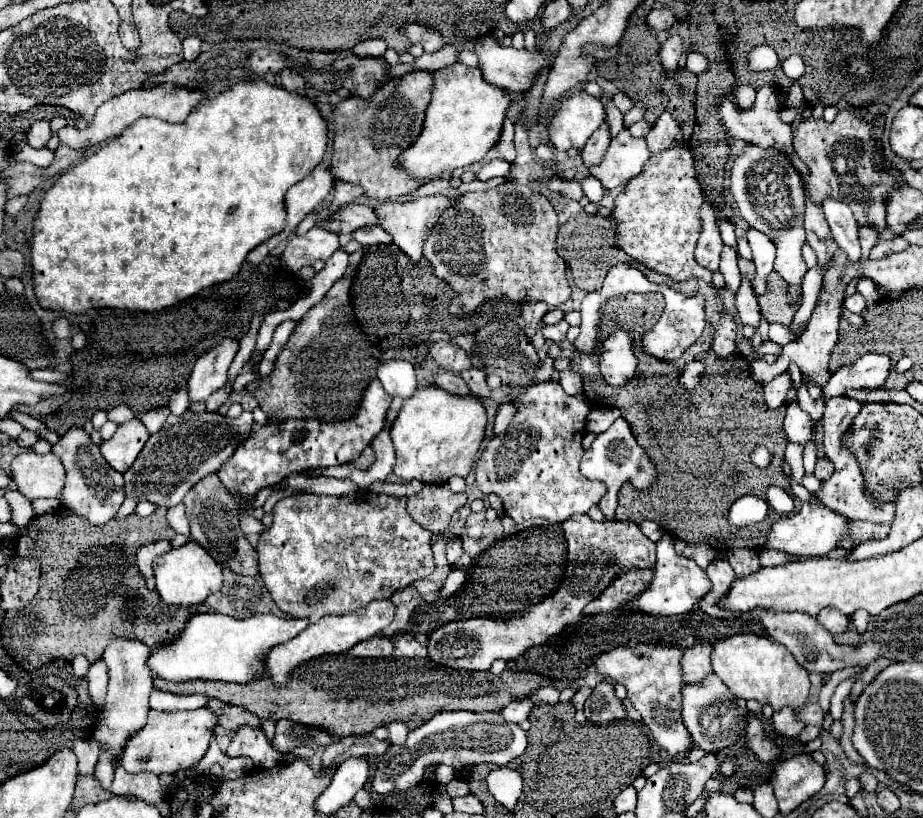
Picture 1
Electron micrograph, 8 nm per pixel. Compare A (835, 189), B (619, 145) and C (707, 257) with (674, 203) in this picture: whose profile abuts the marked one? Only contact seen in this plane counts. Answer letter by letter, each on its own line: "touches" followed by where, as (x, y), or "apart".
A: apart
B: touches (639, 172)
C: touches (698, 241)

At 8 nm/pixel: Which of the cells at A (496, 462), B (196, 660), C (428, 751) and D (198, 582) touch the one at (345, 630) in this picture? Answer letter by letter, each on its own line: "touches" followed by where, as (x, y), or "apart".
A: apart
B: touches (279, 644)
C: apart
D: apart

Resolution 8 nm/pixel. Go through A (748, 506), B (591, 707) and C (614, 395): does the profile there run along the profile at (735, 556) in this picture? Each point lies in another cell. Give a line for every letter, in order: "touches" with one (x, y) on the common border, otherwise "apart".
A: apart
B: apart
C: touches (741, 547)

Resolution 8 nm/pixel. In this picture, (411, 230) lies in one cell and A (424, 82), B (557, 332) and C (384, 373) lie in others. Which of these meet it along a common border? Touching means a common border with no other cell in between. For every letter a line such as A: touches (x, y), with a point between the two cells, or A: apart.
A: touches (387, 200)
B: apart
C: apart

